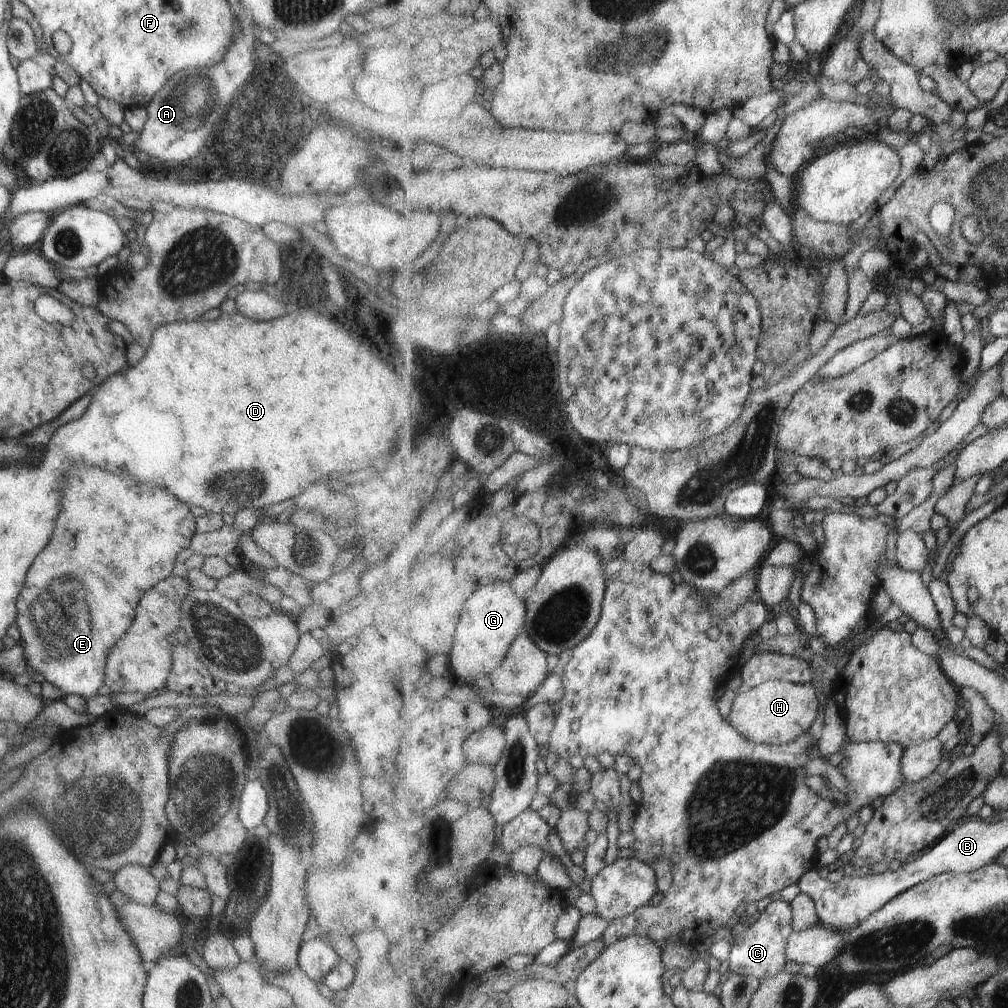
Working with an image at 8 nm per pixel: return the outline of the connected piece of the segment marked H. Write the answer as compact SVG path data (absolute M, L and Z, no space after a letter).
M772 680L732 698L729 722L746 739L757 744L788 745L801 738L815 724L819 716L819 696L811 685L798 685L791 681Z

